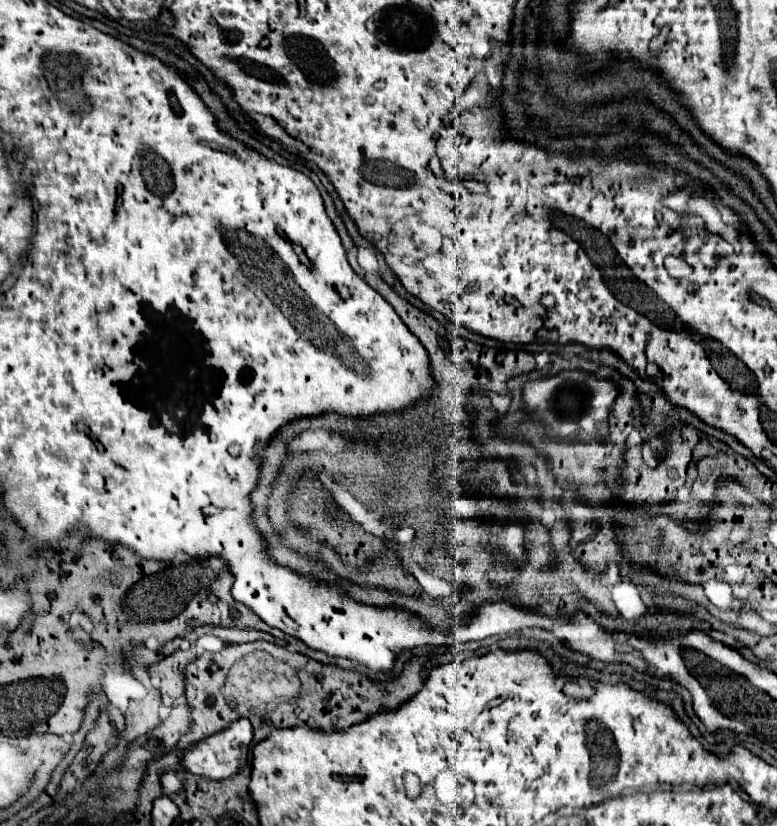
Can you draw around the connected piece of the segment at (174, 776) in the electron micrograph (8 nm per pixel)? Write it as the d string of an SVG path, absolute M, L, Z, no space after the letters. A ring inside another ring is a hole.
M165 772L163 776L161 776L161 786L163 786L163 790L165 790L165 794L167 796L171 796L171 794L177 794L177 790L181 792L183 788L183 778L181 778L181 774L179 772Z

